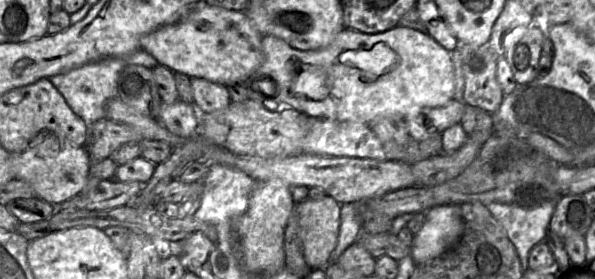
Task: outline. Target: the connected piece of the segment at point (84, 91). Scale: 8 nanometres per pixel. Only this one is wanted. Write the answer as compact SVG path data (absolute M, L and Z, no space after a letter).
M138 49L127 56L105 57L100 60L85 64L66 73L49 77L53 86L63 95L73 112L90 126L95 121L106 118L105 103L118 95L118 80L123 68L128 64L143 65L154 68L158 61L143 49Z

